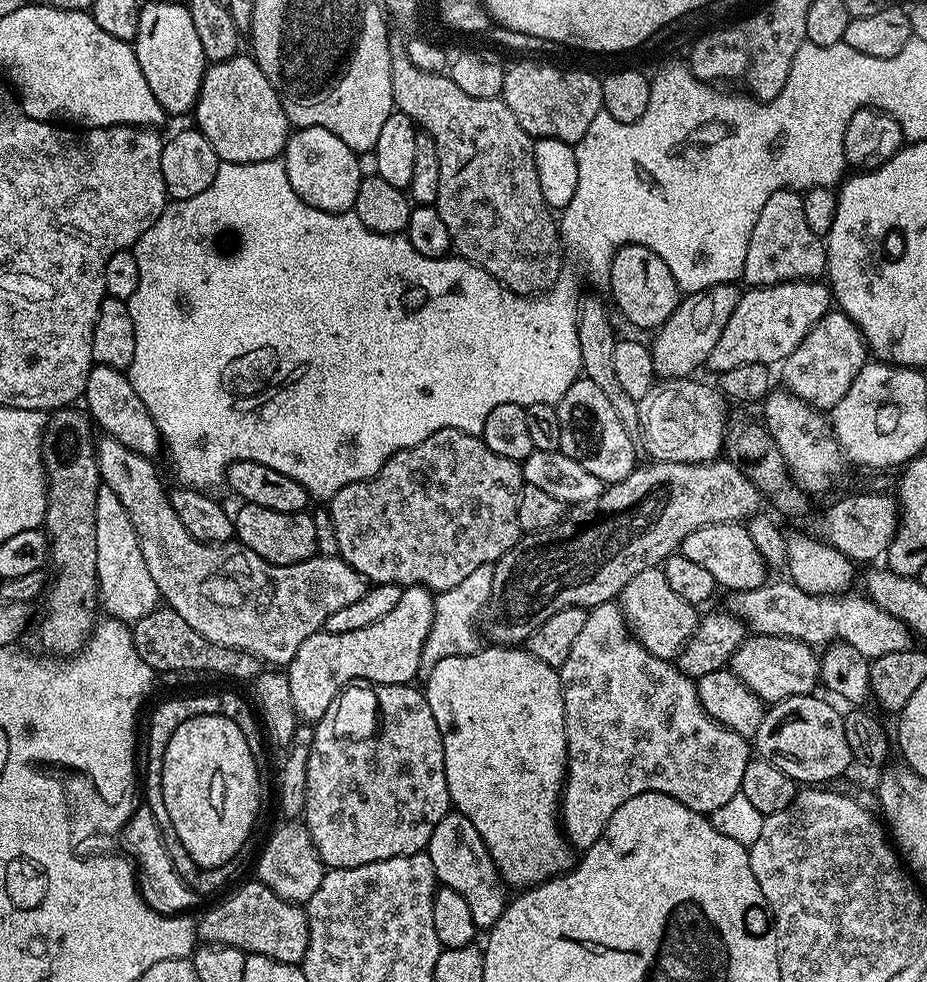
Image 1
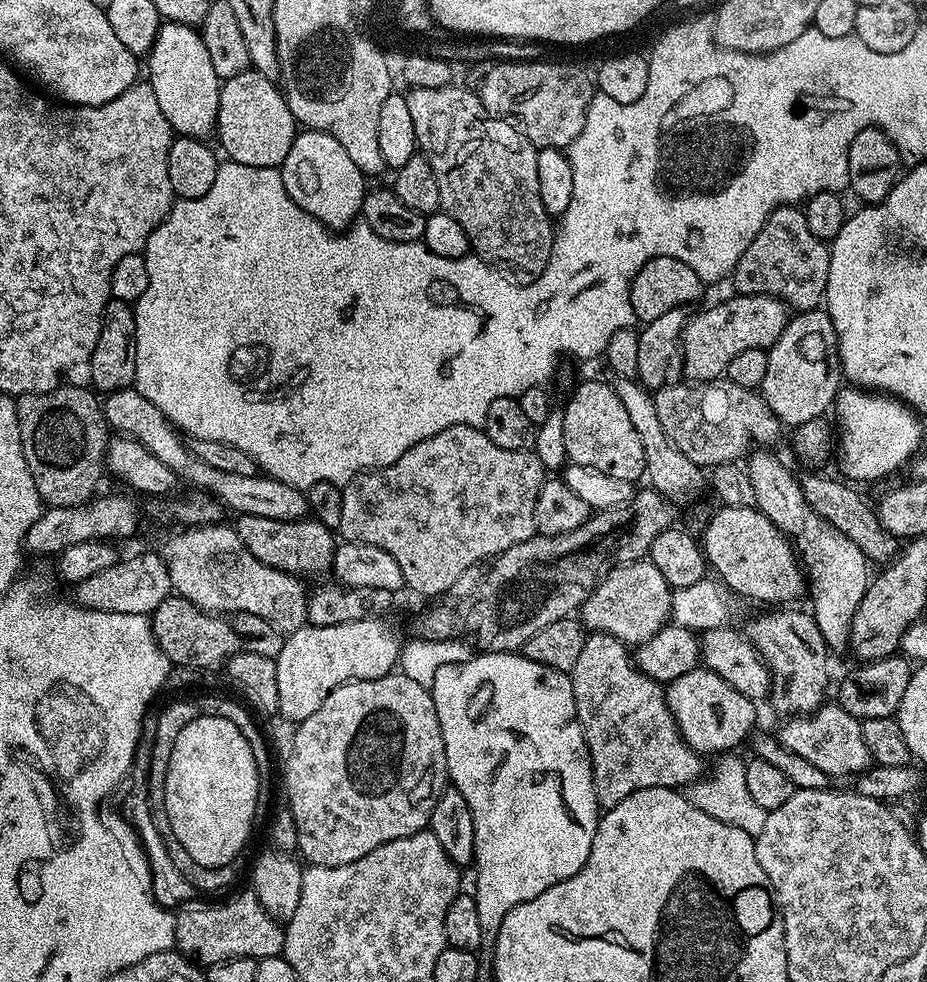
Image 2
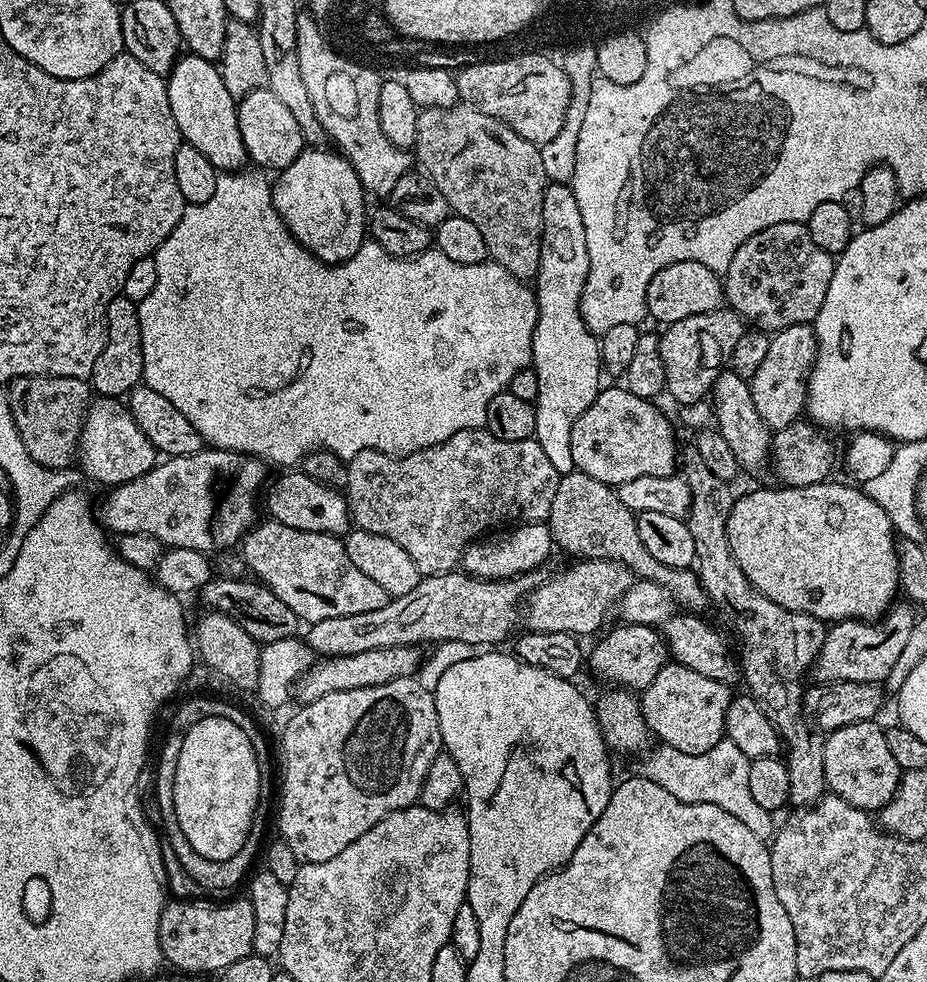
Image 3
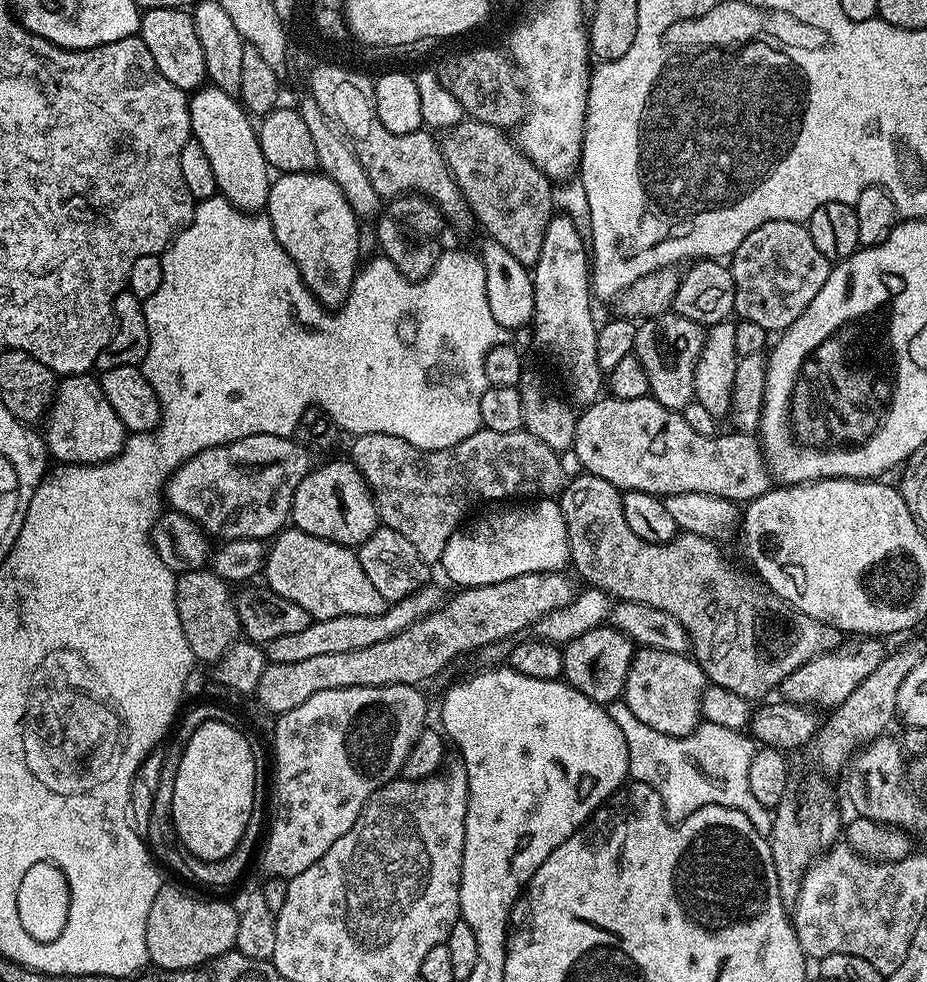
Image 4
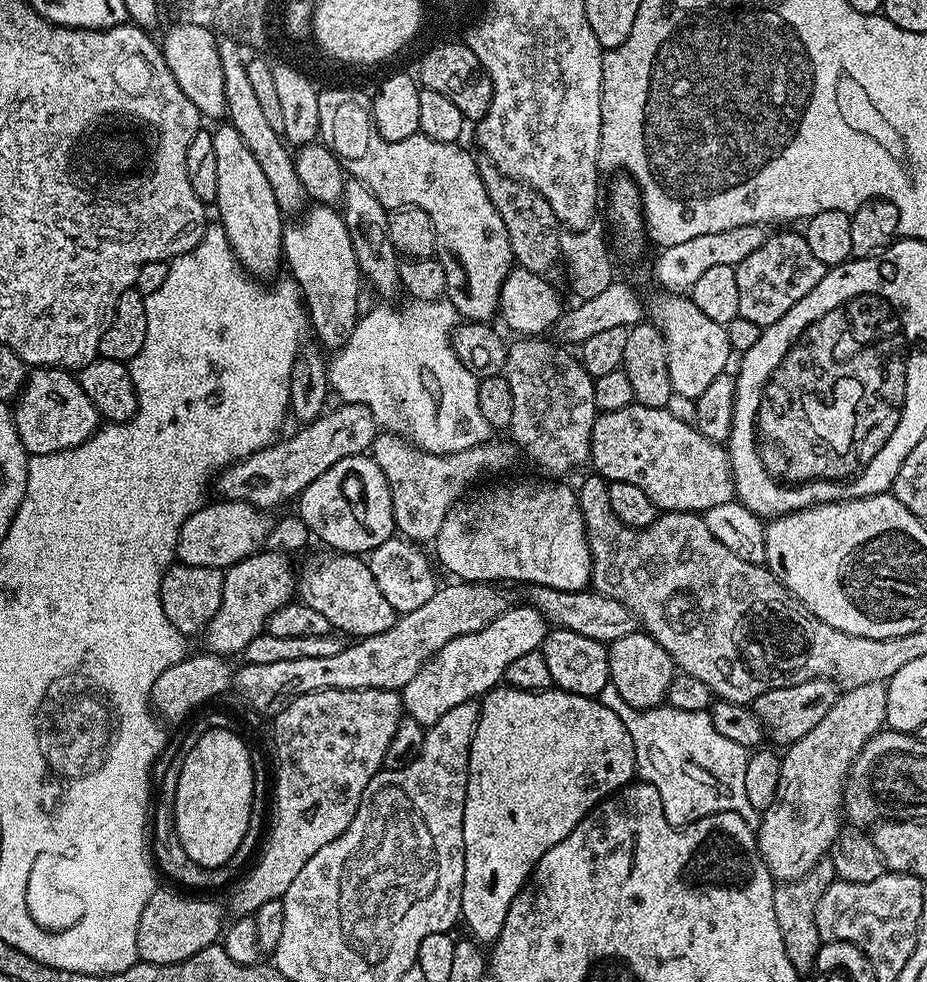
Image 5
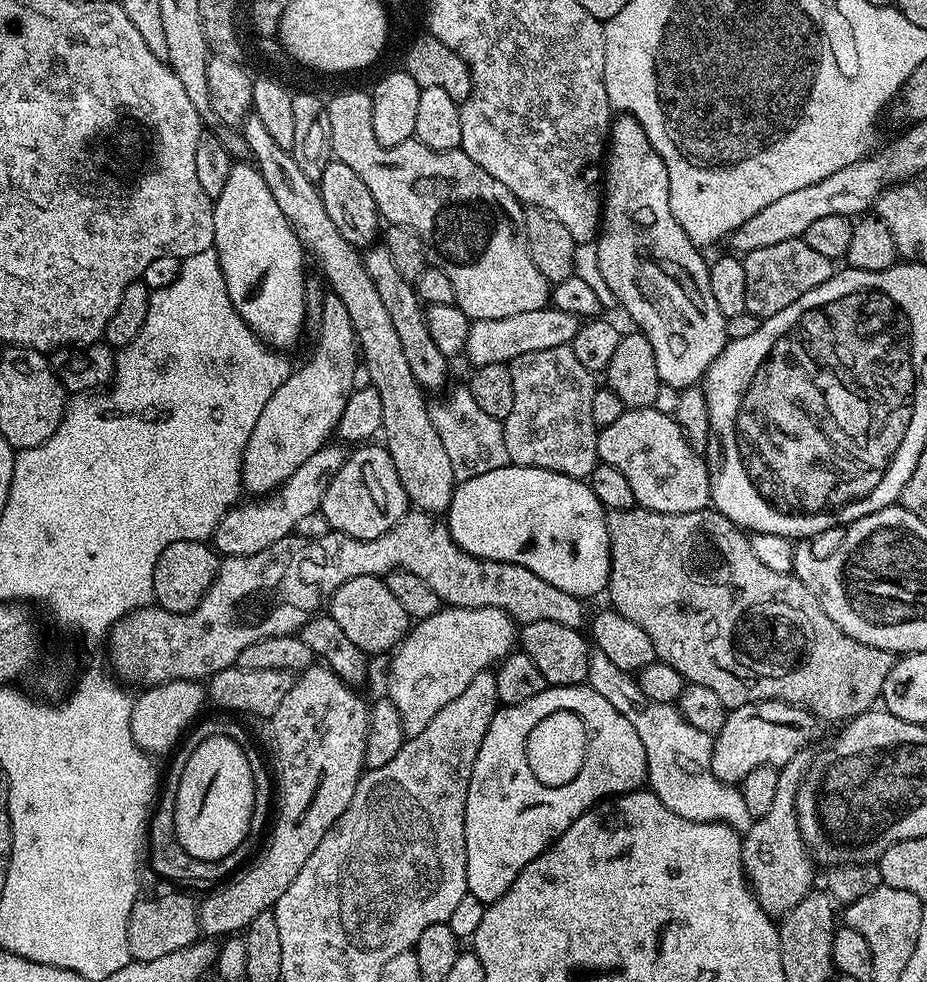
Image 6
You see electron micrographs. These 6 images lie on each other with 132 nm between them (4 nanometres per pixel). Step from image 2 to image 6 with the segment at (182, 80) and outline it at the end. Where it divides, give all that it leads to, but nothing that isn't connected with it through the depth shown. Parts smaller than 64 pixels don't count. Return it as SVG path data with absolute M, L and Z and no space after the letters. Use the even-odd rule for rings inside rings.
M251 162L233 163L232 169L230 170L230 178L226 181L226 187L222 189L222 194L218 194L218 198L214 201L212 213L214 214L214 251L220 263L220 269L226 282L228 297L234 306L234 310L243 318L246 326L250 330L254 330L256 337L263 340L268 347L277 350L288 350L284 348L294 347L299 342L300 335L305 335L306 332L304 327L304 279L306 277L304 260L306 264L306 253L303 246L298 242L294 230L290 230L290 226L286 222L282 210L278 210L278 202L274 202L274 197L270 195L270 190L266 187L266 182L262 182L262 174L256 169L255 164Z

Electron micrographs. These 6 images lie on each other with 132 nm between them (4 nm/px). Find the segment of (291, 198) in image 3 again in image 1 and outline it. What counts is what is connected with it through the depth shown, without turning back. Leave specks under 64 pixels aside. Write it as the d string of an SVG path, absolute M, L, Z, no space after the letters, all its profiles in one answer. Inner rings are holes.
M322 126L296 128L288 137L282 153L286 166L286 178L292 180L294 194L302 198L305 204L327 212L347 212L355 209L358 198L358 186L361 182L358 155L338 138L322 130Z

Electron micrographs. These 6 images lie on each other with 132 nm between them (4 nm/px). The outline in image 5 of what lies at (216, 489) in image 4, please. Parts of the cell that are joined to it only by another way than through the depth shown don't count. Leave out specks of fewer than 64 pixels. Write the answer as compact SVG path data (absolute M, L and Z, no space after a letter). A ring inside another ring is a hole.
M337 403L337 408L325 411L311 423L305 423L301 432L293 434L289 440L277 439L267 448L258 450L229 464L219 473L220 496L225 500L240 500L252 504L254 508L271 510L283 500L299 497L300 491L318 474L326 474L334 462L342 462L342 458L363 456L371 449L378 431L374 414L361 404Z

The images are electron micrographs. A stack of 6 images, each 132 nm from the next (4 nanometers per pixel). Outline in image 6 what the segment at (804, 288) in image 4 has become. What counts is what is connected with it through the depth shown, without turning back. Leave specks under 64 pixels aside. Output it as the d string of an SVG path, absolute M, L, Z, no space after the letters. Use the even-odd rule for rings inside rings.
M803 238L750 250L743 253L742 259L746 270L746 312L761 318L786 310L790 302L798 302L802 294L814 290L814 286L822 286L834 271L834 262L826 254L818 254L806 246Z

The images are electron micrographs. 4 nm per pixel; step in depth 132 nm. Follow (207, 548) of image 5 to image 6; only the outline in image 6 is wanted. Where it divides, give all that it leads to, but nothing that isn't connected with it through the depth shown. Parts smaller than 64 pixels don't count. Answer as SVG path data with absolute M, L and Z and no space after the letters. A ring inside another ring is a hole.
M327 444L315 451L290 476L287 482L273 493L255 499L258 500L256 502L248 504L242 502L229 509L212 535L212 544L217 553L226 558L261 553L274 542L291 535L299 520L318 512L330 481L333 480L334 475L338 474L338 470L345 465L348 457L348 450L345 445L334 445Z

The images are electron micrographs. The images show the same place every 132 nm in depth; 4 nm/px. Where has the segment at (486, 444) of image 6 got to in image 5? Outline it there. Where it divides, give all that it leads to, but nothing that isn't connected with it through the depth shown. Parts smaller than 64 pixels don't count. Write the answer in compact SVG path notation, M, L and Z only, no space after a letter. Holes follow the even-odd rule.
M447 299L418 300L408 302L404 310L380 304L357 319L354 330L331 357L328 364L329 385L346 404L361 404L374 414L377 425L388 426L396 415L404 419L407 435L417 448L434 454L454 454L458 450L470 450L470 446L489 443L494 430L482 418L478 410L478 377L470 374L466 366L454 354L452 330L458 323L458 313Z

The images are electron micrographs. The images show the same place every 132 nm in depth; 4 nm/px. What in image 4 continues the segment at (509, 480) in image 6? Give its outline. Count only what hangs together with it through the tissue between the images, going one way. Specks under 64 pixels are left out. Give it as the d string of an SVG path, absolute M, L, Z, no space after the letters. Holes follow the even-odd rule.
M540 498L533 508L508 508L505 512L492 512L481 520L473 519L467 526L452 536L446 544L446 550L438 562L444 572L461 589L477 588L494 582L506 582L510 578L518 578L531 572L559 572L569 563L568 531L562 518L559 503L552 498Z

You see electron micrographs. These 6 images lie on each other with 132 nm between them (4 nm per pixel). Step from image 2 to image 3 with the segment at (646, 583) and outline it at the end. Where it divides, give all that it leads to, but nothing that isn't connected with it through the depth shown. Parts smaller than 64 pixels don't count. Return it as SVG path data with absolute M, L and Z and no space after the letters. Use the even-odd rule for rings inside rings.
M591 558L576 562L572 572L560 576L553 584L544 584L531 593L527 627L533 632L571 632L577 638L585 638L591 632L599 633L608 611L621 603L634 581L634 573L617 560L593 560Z

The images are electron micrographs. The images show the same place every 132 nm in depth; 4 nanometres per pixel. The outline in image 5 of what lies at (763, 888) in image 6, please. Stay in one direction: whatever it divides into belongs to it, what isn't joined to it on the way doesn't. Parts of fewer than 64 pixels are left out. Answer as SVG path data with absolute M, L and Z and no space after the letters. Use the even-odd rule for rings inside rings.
M883 683L854 686L837 695L834 706L830 706L826 718L810 730L810 734L798 738L798 742L787 745L782 756L782 778L778 778L778 794L771 806L765 810L755 829L756 845L770 870L773 881L797 880L814 866L814 862L825 859L831 853L832 843L842 827L842 801L844 782L852 763L858 758L862 746L882 731L886 724L887 687Z

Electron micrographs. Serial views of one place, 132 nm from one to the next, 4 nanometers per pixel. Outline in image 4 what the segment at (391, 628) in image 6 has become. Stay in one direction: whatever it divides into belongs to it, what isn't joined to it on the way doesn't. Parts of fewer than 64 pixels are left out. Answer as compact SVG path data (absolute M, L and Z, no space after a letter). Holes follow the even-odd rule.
M292 527L277 532L267 545L262 560L262 576L268 579L265 580L267 587L282 594L282 598L290 598L290 602L298 602L298 606L309 612L313 620L329 620L342 614L382 614L388 609L389 601L384 600L382 594L378 594L378 589L371 584L370 578L366 578L366 570L362 570L359 555L351 547L323 540L316 534L306 534L303 527Z

